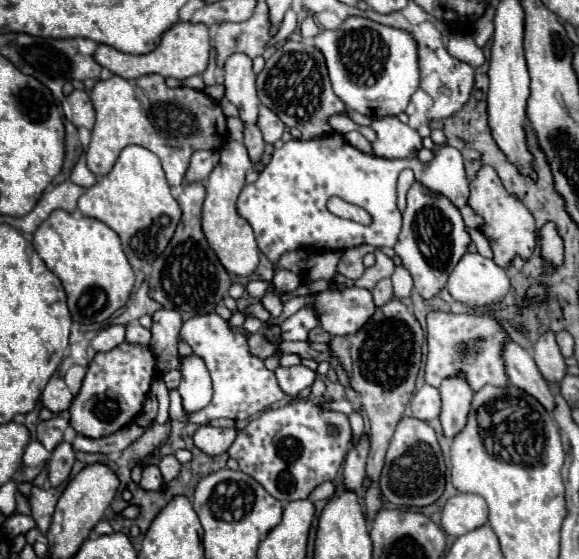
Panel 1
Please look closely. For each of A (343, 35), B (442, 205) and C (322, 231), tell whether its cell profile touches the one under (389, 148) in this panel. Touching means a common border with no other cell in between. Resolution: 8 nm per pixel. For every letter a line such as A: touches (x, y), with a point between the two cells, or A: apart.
A: touches (383, 116)
B: apart
C: touches (391, 158)

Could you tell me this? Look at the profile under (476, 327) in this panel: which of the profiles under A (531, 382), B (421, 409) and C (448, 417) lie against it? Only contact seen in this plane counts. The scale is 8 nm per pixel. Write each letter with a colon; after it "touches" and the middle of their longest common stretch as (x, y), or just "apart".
A: touches (503, 361)
B: touches (431, 384)
C: touches (464, 378)

